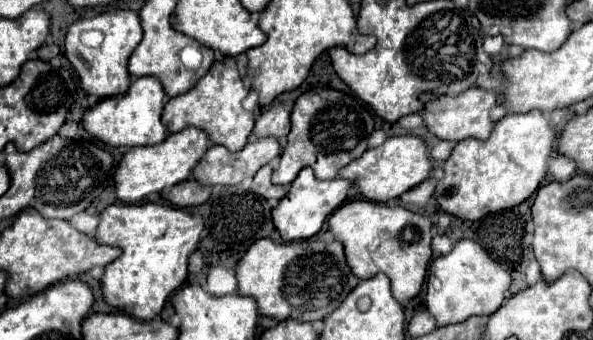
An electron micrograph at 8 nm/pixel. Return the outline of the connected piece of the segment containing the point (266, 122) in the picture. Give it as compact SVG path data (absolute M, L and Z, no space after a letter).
M273 104L269 110L265 110L253 128L253 134L259 136L275 136L275 138L285 138L291 130L291 120L289 120L289 110L285 104Z

